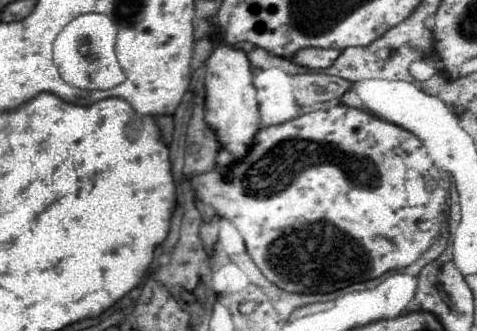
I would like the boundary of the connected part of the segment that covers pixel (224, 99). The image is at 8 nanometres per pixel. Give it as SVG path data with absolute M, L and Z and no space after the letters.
M217 43L211 57L207 59L205 89L205 123L215 133L215 139L221 145L221 149L229 151L233 155L233 161L241 161L255 145L255 135L261 129L253 73L247 55L231 45Z

